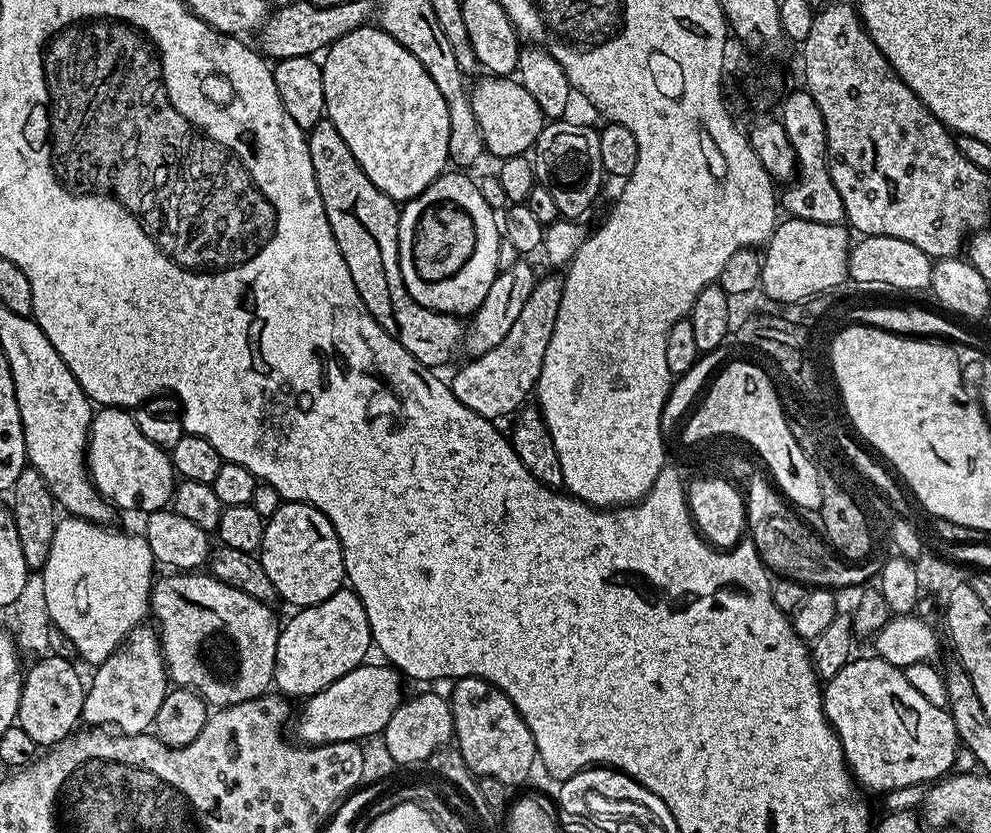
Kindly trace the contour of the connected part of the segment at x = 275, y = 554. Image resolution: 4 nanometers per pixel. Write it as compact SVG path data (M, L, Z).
M284 502L280 509L267 517L260 551L262 570L274 582L274 590L281 601L299 610L326 602L345 583L344 551L338 534L326 514L307 502Z

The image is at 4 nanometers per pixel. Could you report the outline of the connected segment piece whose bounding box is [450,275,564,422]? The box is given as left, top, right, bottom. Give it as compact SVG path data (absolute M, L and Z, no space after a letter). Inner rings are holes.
M558 275L544 276L537 279L534 290L530 290L530 298L526 298L518 319L506 338L498 342L490 350L480 356L469 359L450 380L454 398L462 402L476 416L483 416L485 421L499 421L499 416L511 417L525 403L524 400L533 395L538 378L542 374L542 366L546 358L546 346L550 346L550 338L554 334L554 322L558 322L558 306L562 306L563 279Z

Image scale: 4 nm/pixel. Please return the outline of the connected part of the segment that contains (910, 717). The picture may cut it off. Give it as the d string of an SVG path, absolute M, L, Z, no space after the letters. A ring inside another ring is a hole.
M869 654L861 660L849 660L832 680L823 685L824 713L840 739L848 769L861 789L869 788L872 792L885 794L898 787L928 786L949 775L955 766L956 753L962 745L952 713L947 707L940 705L939 708L934 701L927 700L904 676L907 675L890 662Z

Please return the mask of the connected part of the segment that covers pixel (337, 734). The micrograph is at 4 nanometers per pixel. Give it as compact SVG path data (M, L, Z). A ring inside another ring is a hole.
M372 663L360 664L350 670L350 674L342 674L338 682L330 682L326 690L303 701L304 709L296 720L296 736L301 745L364 742L367 736L379 737L383 734L386 722L394 718L394 710L398 710L398 706L406 699L405 681L401 673L387 663Z

